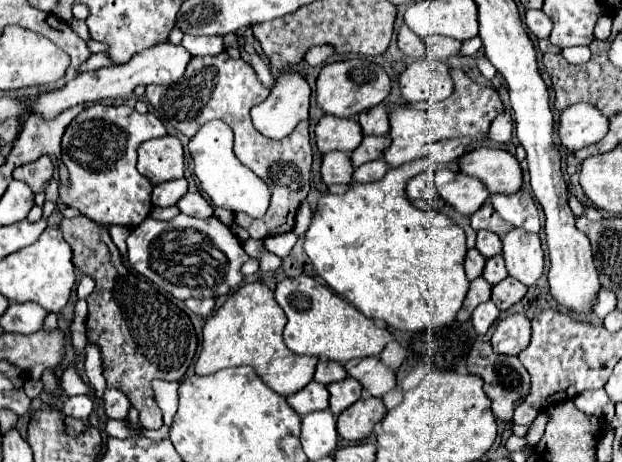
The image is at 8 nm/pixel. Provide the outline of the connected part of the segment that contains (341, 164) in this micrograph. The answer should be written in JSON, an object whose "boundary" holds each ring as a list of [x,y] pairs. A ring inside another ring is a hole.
{"boundary":[[[331,151],[323,155],[323,165],[321,165],[321,177],[327,185],[333,183],[349,183],[353,173],[353,165],[347,153],[343,151]]]}

